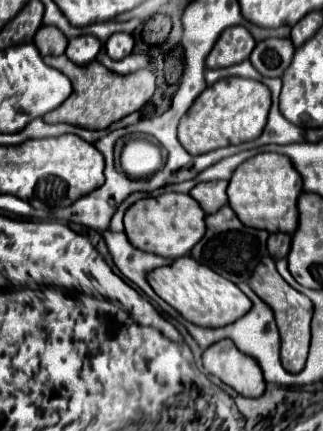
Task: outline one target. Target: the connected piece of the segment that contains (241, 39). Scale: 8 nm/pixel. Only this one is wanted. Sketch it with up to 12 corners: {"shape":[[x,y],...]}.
{"shape":[[240,25],[224,29],[206,67],[230,67],[250,57],[256,41]]}

